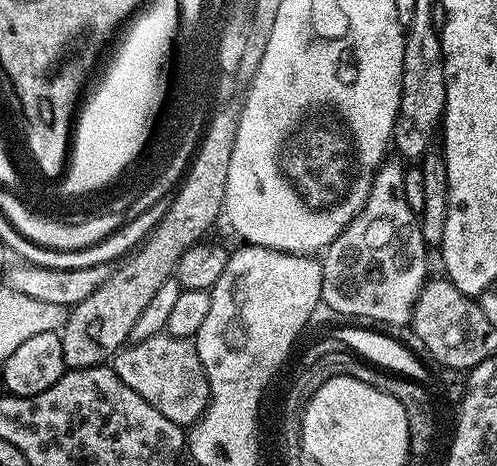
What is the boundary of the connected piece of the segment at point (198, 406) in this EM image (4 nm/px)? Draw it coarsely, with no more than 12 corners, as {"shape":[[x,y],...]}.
{"shape":[[191,339],[124,346],[113,366],[169,421],[193,425],[211,390]]}

